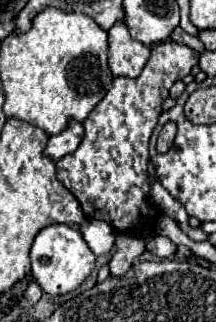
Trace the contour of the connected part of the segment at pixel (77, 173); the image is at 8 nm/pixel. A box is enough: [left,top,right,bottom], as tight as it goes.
[56,41,198,235]

